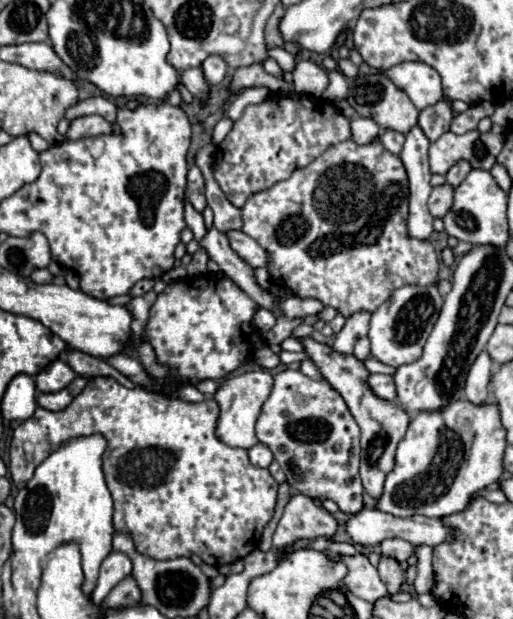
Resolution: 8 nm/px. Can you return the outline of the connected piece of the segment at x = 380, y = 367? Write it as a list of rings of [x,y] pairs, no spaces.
[[[368,358],[368,360],[364,360],[364,366],[366,366],[372,374],[378,374],[378,372],[382,372],[382,374],[394,374],[394,372],[396,372],[392,366],[386,366],[386,364],[378,362],[376,358]]]

